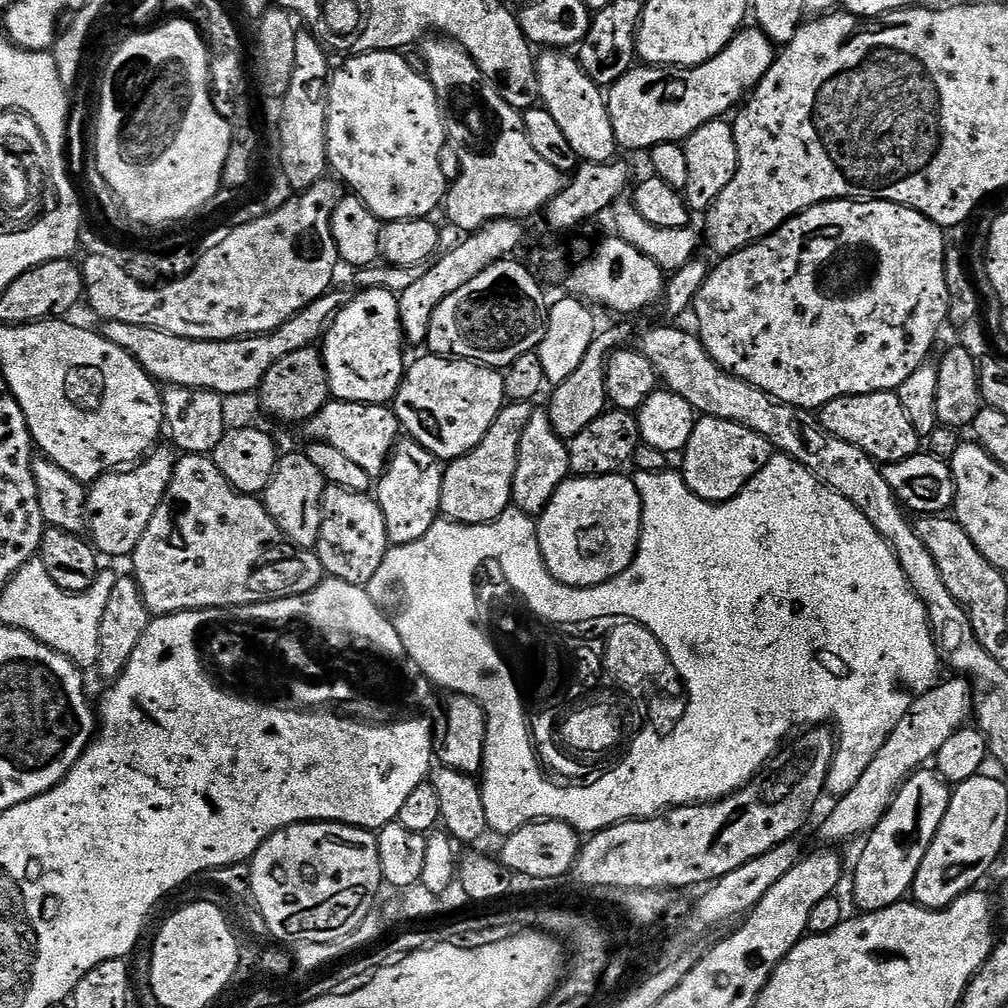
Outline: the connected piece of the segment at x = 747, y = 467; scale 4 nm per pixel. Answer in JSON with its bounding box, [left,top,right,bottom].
[682,416,773,502]

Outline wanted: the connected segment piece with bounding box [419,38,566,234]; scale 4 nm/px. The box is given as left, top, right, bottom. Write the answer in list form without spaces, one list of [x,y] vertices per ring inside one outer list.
[[[428,38],[419,48],[424,55],[423,67],[428,81],[434,86],[444,109],[444,123],[451,151],[452,148],[456,151],[456,160],[460,163],[460,177],[451,181],[446,193],[446,209],[448,208],[453,226],[461,228],[461,233],[471,234],[492,220],[523,221],[524,216],[534,215],[539,208],[540,211],[547,209],[553,198],[564,189],[566,176],[565,173],[554,170],[554,166],[544,161],[535,152],[534,146],[530,146],[523,115],[504,101],[500,91],[488,81],[482,70],[478,70],[474,58],[462,45],[447,38]]]

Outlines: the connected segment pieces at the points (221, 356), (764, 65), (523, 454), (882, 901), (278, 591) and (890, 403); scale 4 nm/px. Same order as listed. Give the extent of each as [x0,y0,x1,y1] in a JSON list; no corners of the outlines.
[[102,291,346,397],[606,26,778,150],[512,411,572,517],[852,770,951,913],[130,454,326,617],[818,392,922,465]]

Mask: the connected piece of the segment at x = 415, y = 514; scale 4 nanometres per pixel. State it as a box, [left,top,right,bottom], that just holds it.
[374,438,443,545]

